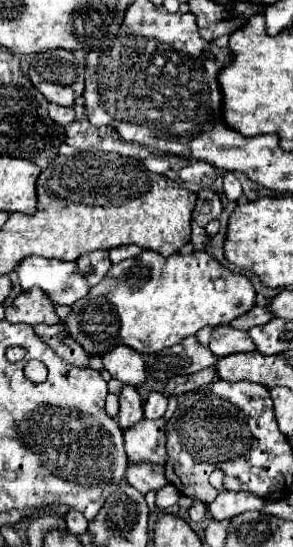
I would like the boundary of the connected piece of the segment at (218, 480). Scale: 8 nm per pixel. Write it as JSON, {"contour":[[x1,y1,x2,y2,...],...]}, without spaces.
{"contour":[[217,469,214,470,209,480,213,480,213,486,218,490,218,495,209,506,209,514,215,518,215,520,225,520,225,518,233,518,241,512,247,512,247,510,263,510,263,506,267,502,263,502,263,498,257,498,255,494,249,494,249,492,227,492,223,490,223,472]]}

